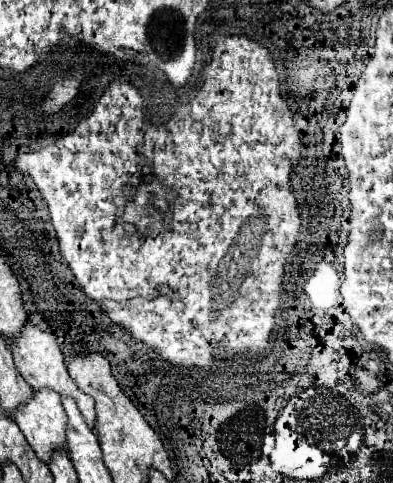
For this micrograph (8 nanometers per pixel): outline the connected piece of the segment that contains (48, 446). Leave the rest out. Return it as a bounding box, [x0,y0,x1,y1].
[14,388,66,462]

